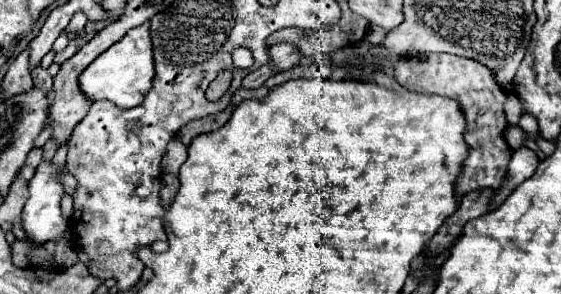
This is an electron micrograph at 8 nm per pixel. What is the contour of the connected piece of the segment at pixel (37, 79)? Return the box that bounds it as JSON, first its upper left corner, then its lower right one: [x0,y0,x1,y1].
[31,66,53,94]

